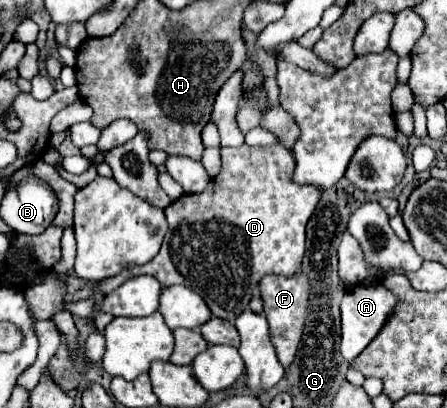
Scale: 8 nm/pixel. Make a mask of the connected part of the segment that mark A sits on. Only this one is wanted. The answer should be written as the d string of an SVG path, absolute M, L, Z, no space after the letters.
M359 285L347 293L341 301L341 355L351 361L355 359L383 329L387 319L397 311L399 299L393 291L379 285Z

